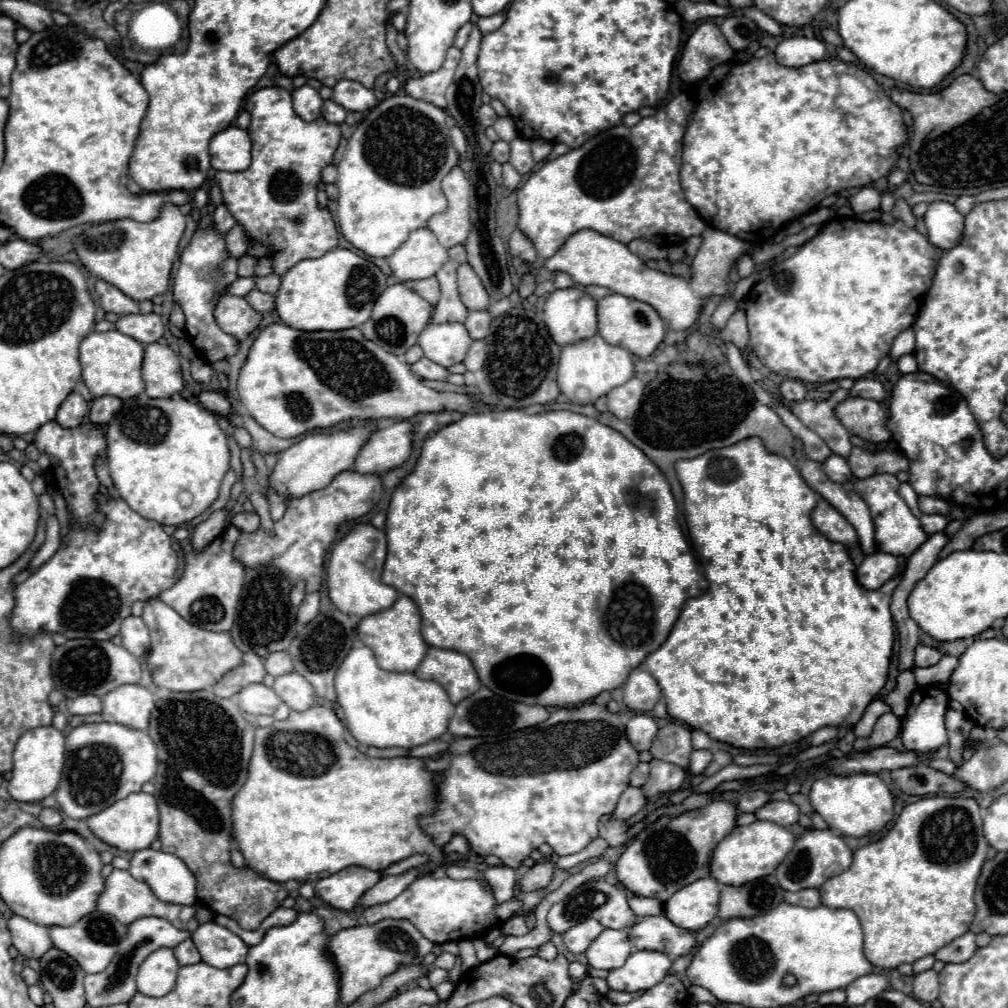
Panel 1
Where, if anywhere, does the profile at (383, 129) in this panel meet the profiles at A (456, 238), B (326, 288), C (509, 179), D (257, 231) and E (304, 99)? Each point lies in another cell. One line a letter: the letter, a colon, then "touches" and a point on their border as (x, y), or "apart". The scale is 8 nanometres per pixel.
A: touches (443, 194)
B: touches (361, 253)
C: apart
D: touches (336, 224)
E: apart

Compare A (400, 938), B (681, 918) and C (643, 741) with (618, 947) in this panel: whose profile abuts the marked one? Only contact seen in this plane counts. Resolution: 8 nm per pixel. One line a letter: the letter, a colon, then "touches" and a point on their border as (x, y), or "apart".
A: apart
B: apart
C: apart

